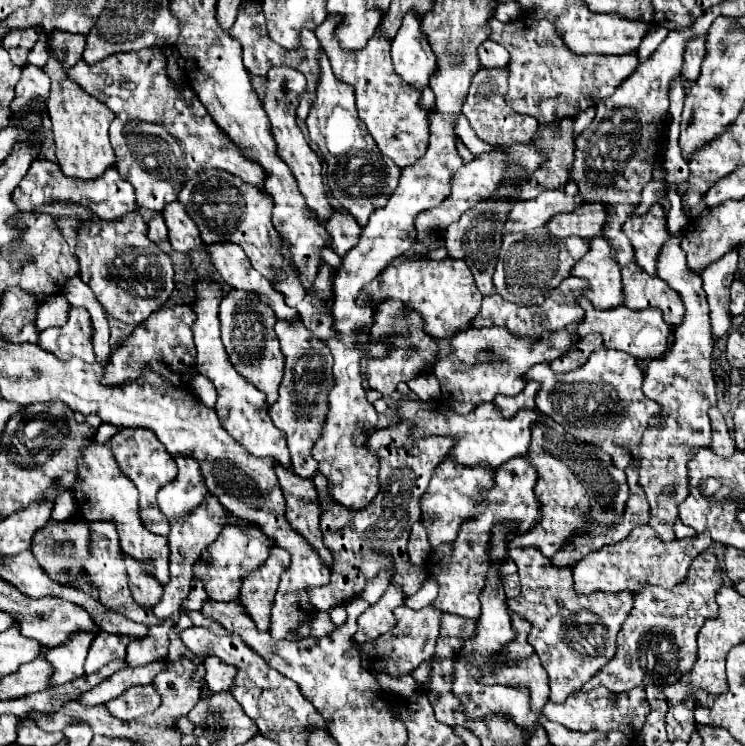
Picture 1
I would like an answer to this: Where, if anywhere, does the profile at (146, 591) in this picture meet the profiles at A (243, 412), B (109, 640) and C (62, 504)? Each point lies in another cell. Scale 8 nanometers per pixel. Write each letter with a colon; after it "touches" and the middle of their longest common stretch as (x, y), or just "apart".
A: apart
B: apart
C: apart

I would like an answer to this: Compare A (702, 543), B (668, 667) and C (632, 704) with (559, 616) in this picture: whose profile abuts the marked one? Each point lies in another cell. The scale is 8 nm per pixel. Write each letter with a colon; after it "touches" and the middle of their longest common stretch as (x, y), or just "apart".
A: touches (594, 591)
B: touches (616, 646)
C: touches (566, 699)

